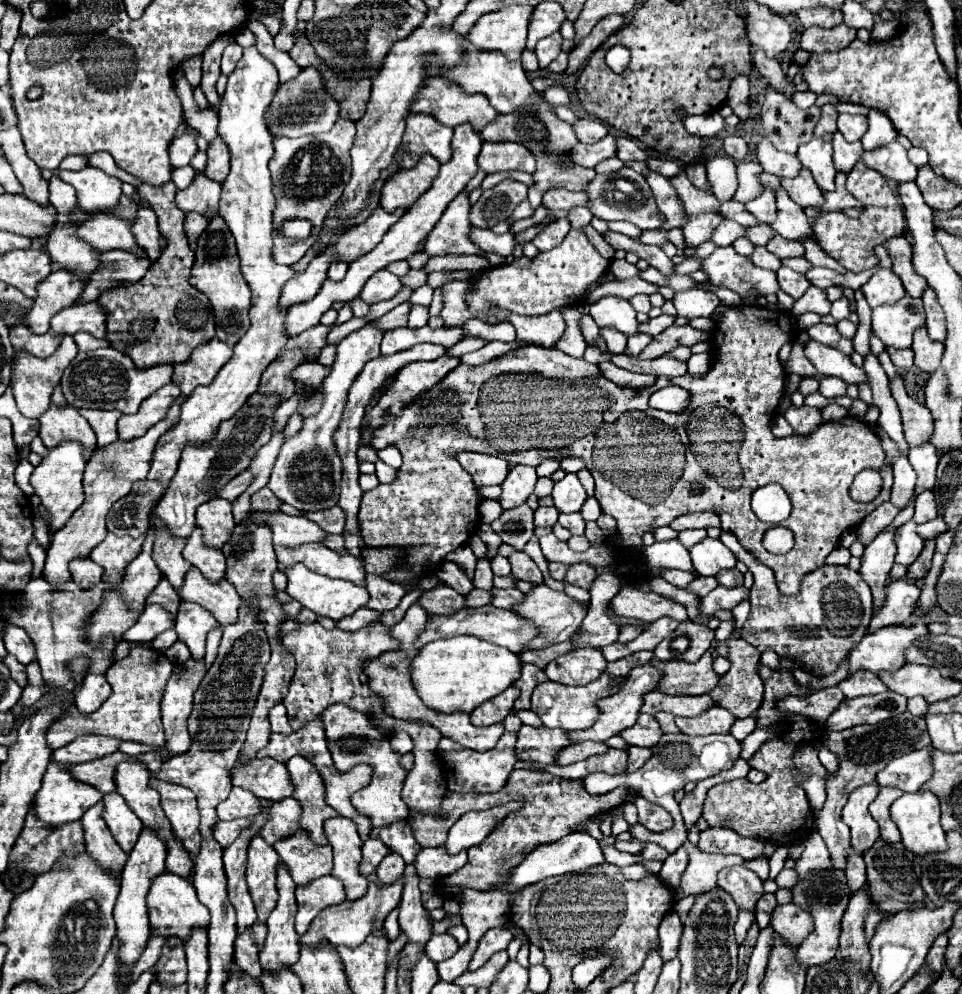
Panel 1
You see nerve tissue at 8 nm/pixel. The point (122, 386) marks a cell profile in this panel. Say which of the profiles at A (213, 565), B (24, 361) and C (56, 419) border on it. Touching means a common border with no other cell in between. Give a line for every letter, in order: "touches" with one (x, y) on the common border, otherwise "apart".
A: apart
B: touches (67, 366)
C: touches (73, 406)

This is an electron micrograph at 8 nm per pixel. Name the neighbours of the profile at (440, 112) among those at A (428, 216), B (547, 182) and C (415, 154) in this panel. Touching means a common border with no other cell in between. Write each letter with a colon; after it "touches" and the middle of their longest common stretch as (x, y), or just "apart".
A: touches (468, 123)
B: touches (489, 122)
C: touches (433, 117)

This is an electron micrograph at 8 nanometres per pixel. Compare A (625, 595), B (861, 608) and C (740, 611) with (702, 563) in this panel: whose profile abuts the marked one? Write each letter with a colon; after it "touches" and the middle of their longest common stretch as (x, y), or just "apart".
A: apart
B: touches (728, 548)
C: apart

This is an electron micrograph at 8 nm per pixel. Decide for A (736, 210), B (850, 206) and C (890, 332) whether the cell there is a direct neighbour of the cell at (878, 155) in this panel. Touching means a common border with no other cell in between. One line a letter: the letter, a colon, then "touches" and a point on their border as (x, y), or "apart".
A: apart
B: apart
C: apart

